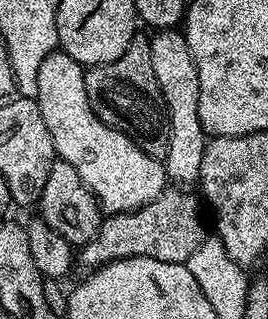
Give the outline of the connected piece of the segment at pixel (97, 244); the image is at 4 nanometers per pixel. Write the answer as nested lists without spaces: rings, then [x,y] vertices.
[[[173,186],[160,192],[150,204],[144,204],[135,212],[106,215],[93,241],[80,249],[80,263],[82,260],[89,270],[110,264],[112,260],[132,256],[146,256],[159,262],[186,263],[207,237],[205,224],[201,221],[201,208],[197,205],[196,198],[189,192],[192,191]]]

